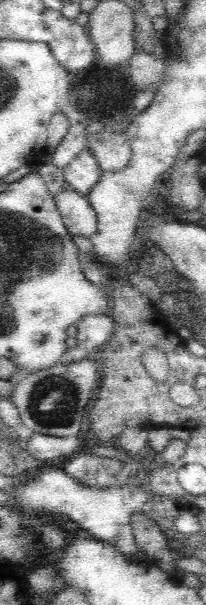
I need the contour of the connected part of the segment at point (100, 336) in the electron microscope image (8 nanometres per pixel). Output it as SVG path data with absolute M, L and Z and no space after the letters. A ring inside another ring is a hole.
M86 314L78 322L78 344L74 348L68 348L58 364L70 364L84 360L92 350L102 348L106 340L112 336L114 330L114 318L108 314Z

